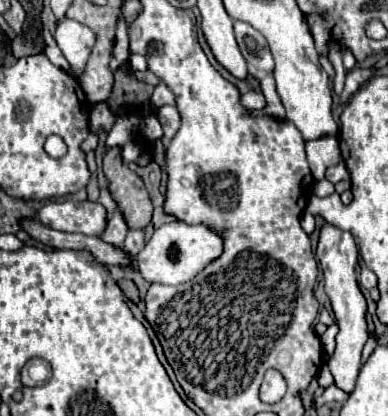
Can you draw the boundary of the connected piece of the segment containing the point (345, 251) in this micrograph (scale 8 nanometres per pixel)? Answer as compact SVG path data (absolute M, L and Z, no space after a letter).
M324 224L320 228L320 238L318 238L318 248L316 248L316 256L320 260L322 272L324 272L324 282L326 282L326 294L332 302L332 310L334 316L338 320L340 332L336 336L336 350L330 356L330 372L334 376L334 384L346 392L354 390L356 378L358 378L358 370L360 370L360 356L362 356L362 348L368 340L368 330L366 330L366 300L358 288L356 282L356 260L359 257L356 242L352 238L350 232L342 232L340 228L332 226L332 224Z

